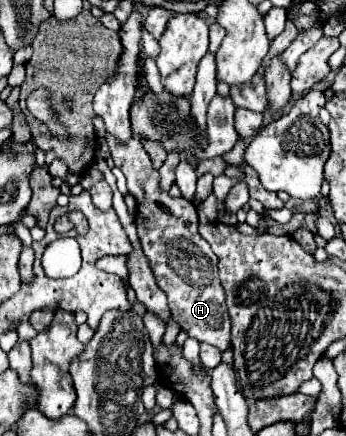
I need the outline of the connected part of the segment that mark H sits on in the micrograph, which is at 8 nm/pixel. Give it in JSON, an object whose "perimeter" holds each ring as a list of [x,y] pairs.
{"perimeter":[[[106,134],[112,160],[122,168],[128,180],[128,192],[136,200],[136,228],[142,250],[150,262],[156,284],[166,292],[174,322],[198,342],[208,342],[226,350],[230,346],[230,314],[226,310],[226,294],[218,278],[218,258],[198,234],[198,212],[186,198],[172,198],[160,186],[160,172],[152,166],[148,152],[138,138],[126,144],[114,142]]]}

